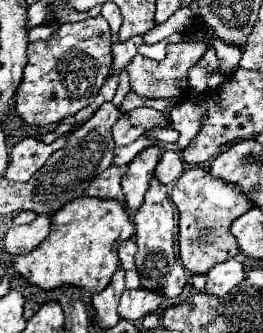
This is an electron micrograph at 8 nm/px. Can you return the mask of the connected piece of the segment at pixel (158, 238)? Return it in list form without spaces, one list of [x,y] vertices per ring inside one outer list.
[[[155,177],[145,193],[143,205],[133,215],[135,241],[139,251],[135,253],[135,265],[141,275],[141,287],[147,291],[161,291],[163,297],[173,299],[185,287],[185,269],[175,257],[173,237],[175,237],[175,207],[167,197],[167,187],[163,187]]]

